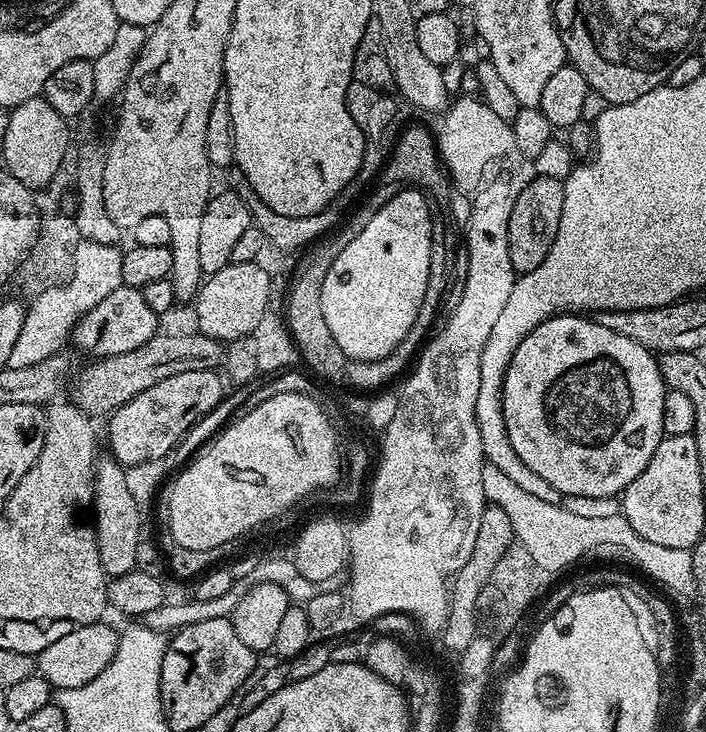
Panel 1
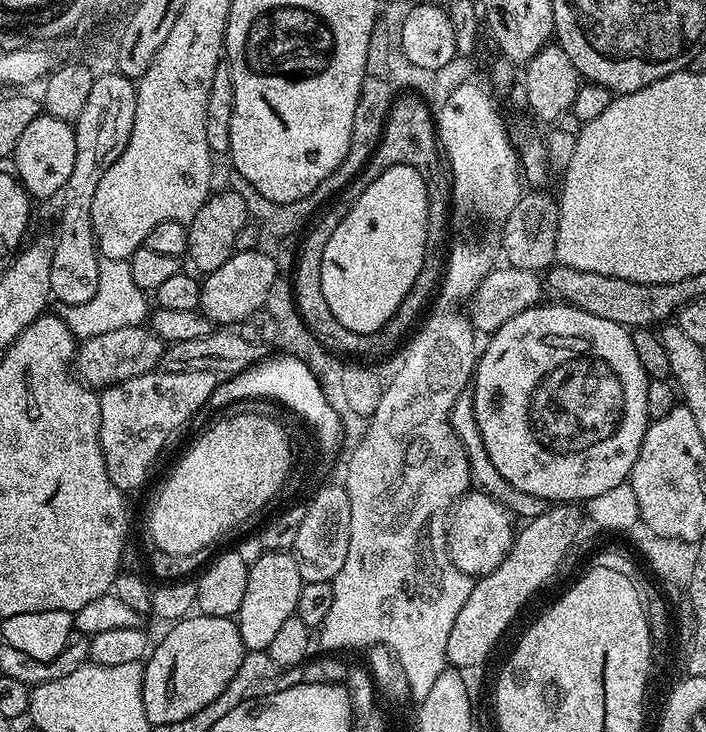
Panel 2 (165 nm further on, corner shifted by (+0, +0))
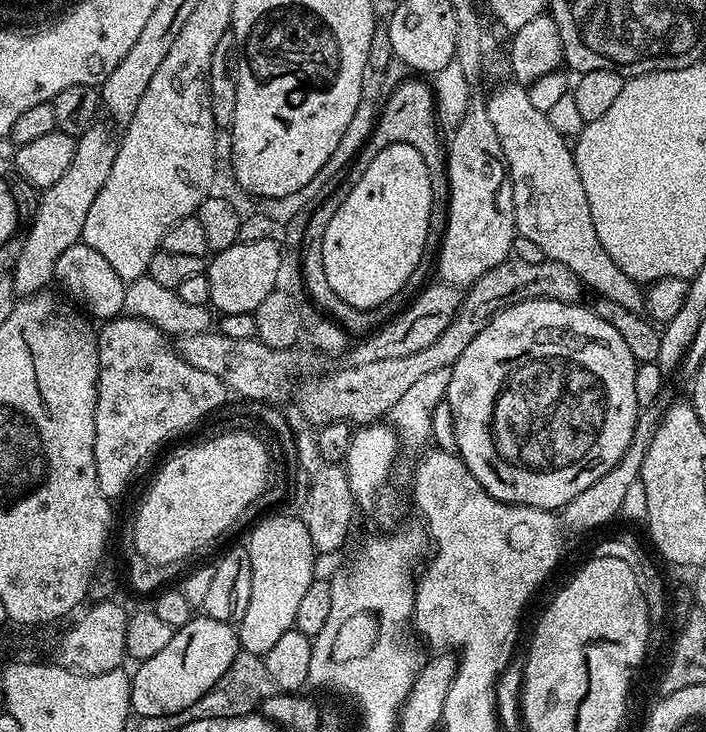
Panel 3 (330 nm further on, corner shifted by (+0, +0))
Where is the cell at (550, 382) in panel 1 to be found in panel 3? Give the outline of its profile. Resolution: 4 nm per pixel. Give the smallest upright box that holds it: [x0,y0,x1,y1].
[446,300,638,509]

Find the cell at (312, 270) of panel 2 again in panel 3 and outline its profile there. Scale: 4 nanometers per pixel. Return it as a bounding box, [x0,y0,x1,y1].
[300,79,442,338]

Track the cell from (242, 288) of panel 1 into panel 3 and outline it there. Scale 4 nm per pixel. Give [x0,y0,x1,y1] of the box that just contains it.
[207,238,280,316]

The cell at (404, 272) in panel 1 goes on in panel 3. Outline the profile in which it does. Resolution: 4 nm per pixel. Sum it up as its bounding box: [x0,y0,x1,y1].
[320,144,431,308]

